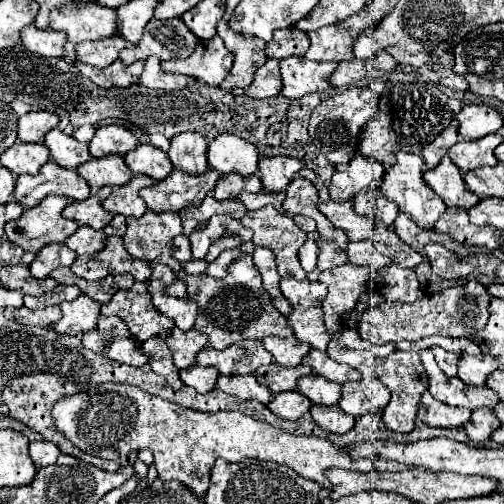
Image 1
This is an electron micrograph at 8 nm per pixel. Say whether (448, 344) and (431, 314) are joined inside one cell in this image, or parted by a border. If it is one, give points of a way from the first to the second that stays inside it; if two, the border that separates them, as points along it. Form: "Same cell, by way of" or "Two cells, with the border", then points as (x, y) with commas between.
Two cells, with the border (397, 342), (417, 342), (417, 340), (422, 340), (426, 337), (430, 337), (433, 335), (446, 336), (449, 338), (474, 339)

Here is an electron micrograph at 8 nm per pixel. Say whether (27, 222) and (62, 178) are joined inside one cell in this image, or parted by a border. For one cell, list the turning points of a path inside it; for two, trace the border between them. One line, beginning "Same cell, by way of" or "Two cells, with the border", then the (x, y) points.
Two cells, with the border (24, 208), (30, 209), (30, 207), (35, 207), (38, 203), (42, 202), (42, 199), (49, 196), (64, 196), (70, 201)

